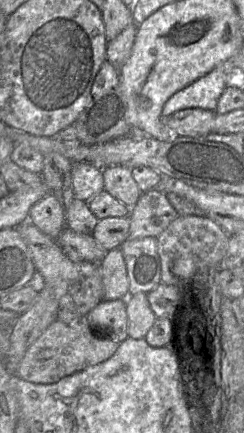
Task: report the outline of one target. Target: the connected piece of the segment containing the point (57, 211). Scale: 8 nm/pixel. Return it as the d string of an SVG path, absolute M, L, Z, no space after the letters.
M49 193L31 207L29 222L57 240L66 226L66 209L55 194Z

